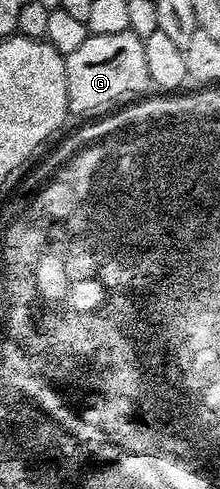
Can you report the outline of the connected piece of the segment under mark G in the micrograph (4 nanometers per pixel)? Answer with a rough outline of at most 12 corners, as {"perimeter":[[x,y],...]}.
{"perimeter":[[90,34],[65,55],[68,108],[93,120],[152,86],[144,41]]}

